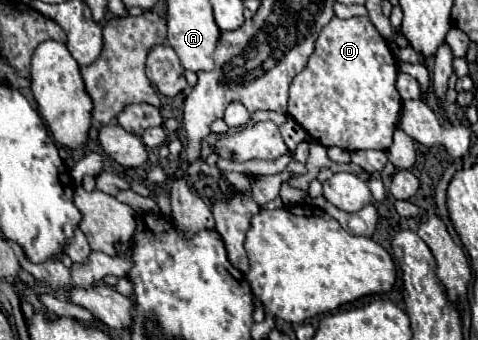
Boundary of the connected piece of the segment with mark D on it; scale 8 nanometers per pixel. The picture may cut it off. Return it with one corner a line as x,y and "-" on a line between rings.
335,16
323,26
315,42
315,52
303,72
293,78
287,112
325,148
339,146
349,152
387,150
401,112
395,78
397,60
369,18
355,16
341,20

